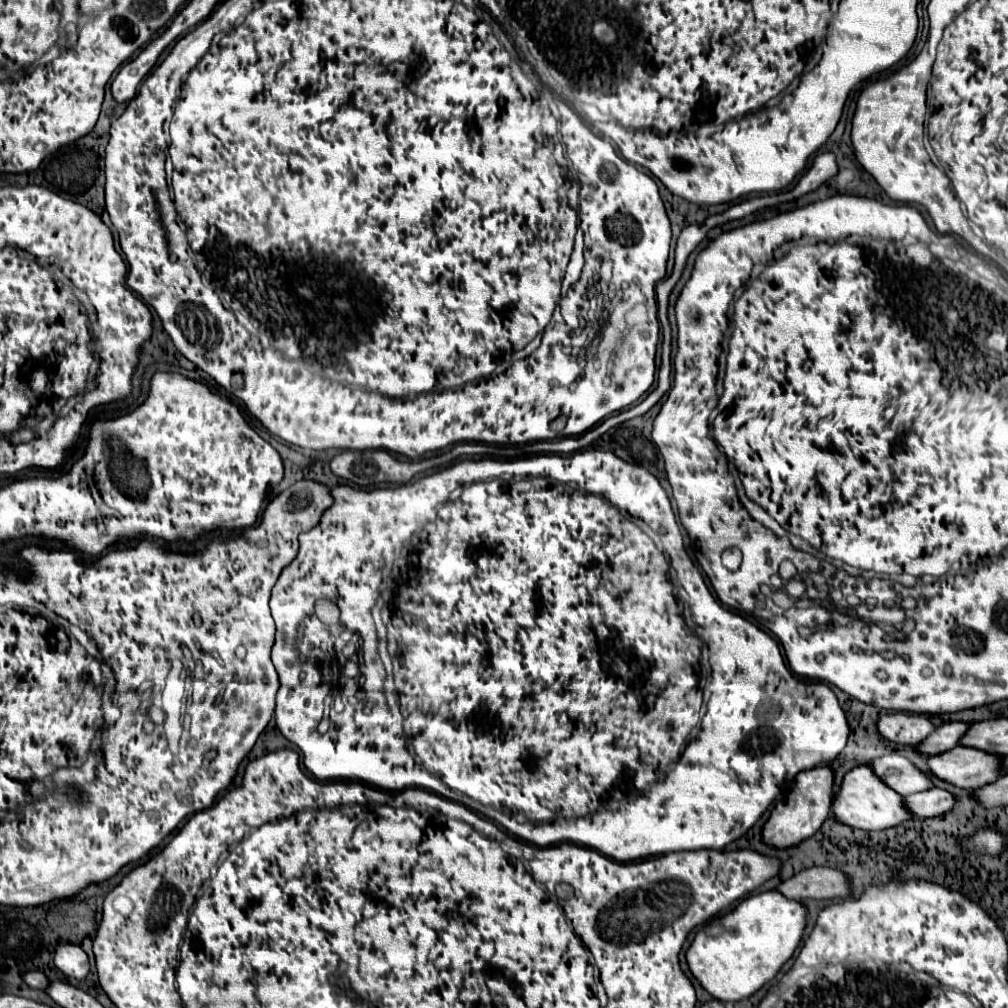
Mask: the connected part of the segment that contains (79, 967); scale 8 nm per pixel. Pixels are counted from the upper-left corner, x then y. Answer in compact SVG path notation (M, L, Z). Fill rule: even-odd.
M64 942L64 944L60 944L56 948L54 964L66 976L72 976L76 980L86 978L88 972L90 972L90 964L88 964L86 952L80 946L74 946L74 944L68 944L68 942Z

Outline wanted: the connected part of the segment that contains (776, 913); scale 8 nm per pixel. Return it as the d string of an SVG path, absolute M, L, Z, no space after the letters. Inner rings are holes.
M776 890L748 896L736 908L732 908L730 912L726 912L720 918L714 918L712 922L708 922L706 926L702 926L696 932L690 948L686 950L688 968L690 968L692 976L700 982L700 986L712 998L722 1000L722 1002L744 1000L744 998L752 996L754 992L758 992L766 982L770 982L778 974L782 964L792 958L796 946L800 944L804 926L806 926L806 914L808 912L802 902L788 900Z

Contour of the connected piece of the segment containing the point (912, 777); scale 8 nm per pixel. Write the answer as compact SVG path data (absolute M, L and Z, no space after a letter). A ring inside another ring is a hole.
M886 754L882 758L874 758L868 762L868 766L890 786L894 792L902 796L910 796L916 792L924 792L932 788L932 780L928 774L918 772L912 762L900 754Z

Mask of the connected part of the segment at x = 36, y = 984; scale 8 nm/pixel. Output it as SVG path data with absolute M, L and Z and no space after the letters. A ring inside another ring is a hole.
M29 970L22 974L22 980L30 986L30 988L46 988L48 986L48 978L41 971Z

